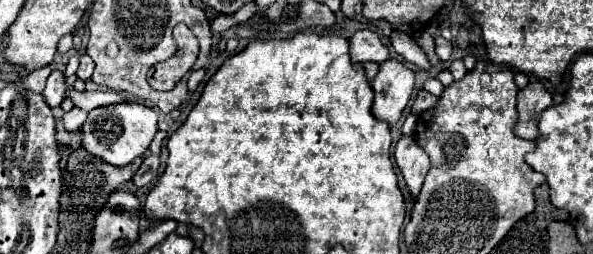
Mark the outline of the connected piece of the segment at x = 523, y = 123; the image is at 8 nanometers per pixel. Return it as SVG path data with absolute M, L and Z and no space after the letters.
M532 81L526 89L518 91L518 127L516 135L522 139L536 139L538 137L538 119L546 107L554 107L562 103L562 95L546 91L540 81Z

